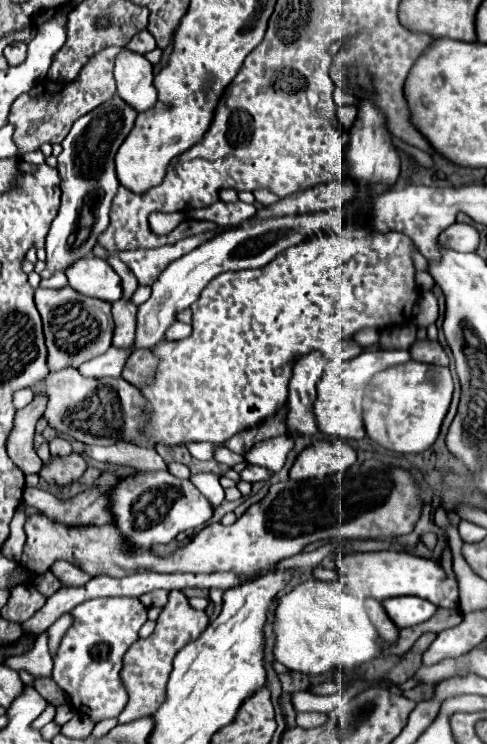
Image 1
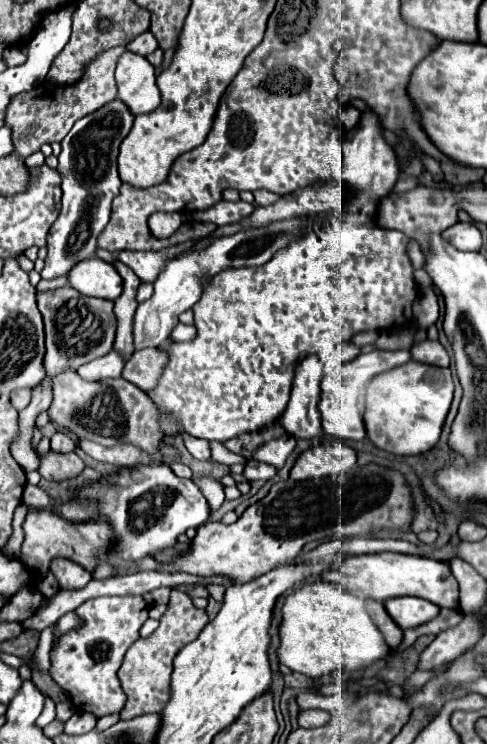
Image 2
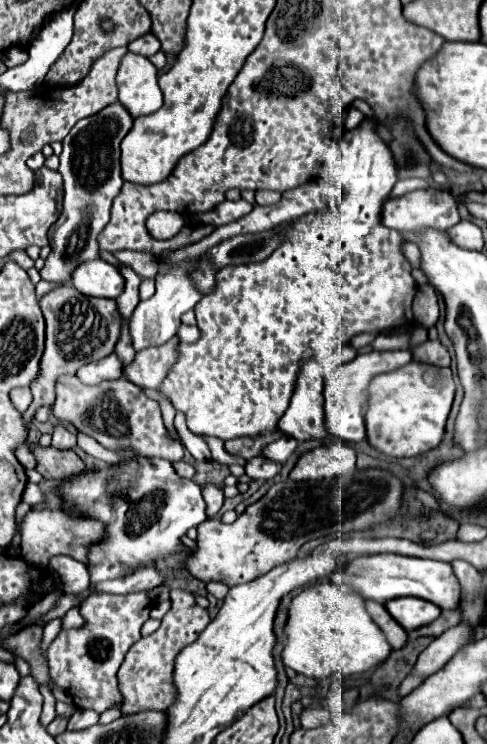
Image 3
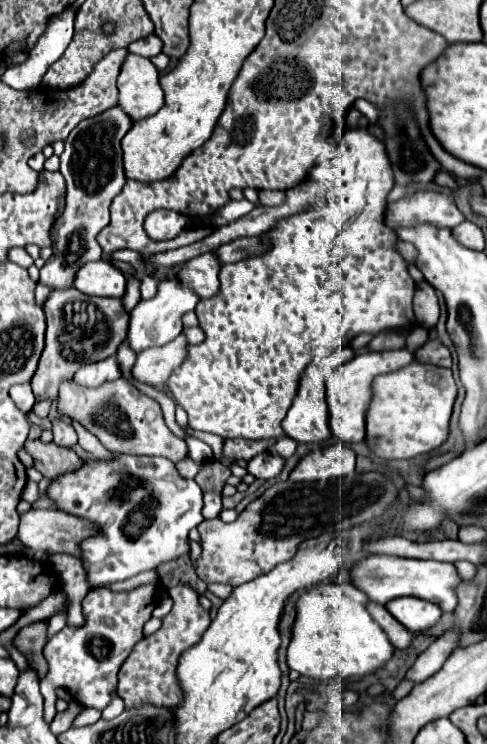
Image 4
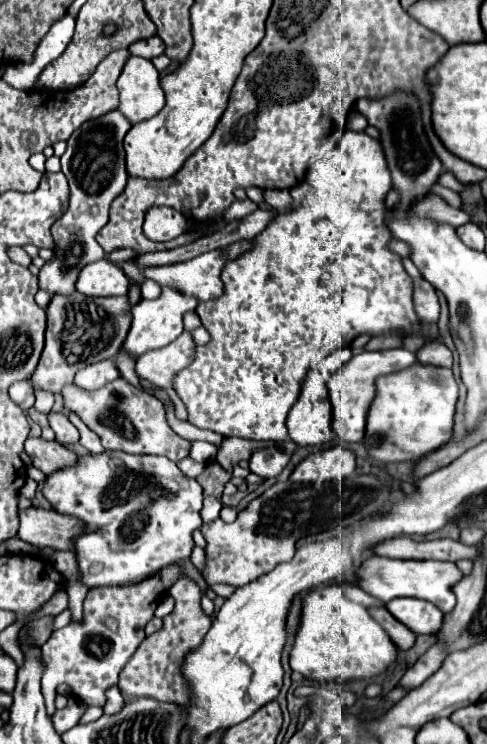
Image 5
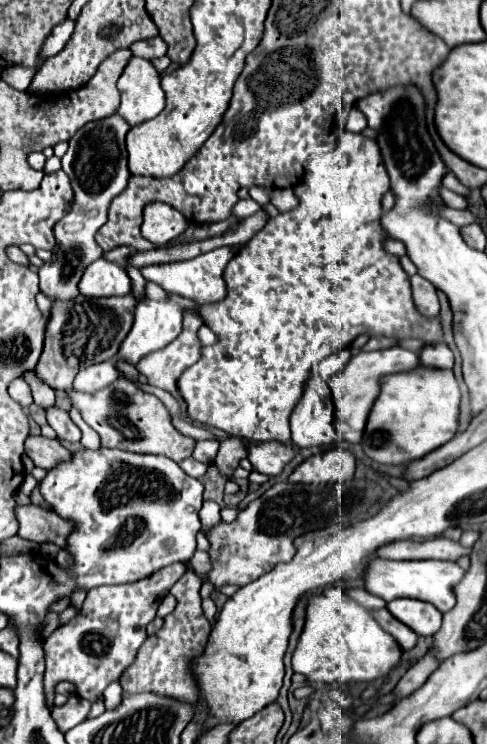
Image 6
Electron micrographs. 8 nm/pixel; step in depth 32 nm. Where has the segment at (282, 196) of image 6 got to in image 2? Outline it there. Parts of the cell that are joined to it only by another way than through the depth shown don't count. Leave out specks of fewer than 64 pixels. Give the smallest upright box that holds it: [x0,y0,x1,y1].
[254,190,280,206]

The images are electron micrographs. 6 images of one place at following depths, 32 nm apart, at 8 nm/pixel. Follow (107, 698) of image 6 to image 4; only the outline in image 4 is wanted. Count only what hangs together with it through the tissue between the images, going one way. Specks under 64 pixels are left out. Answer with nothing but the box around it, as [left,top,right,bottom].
[102,692,124,720]

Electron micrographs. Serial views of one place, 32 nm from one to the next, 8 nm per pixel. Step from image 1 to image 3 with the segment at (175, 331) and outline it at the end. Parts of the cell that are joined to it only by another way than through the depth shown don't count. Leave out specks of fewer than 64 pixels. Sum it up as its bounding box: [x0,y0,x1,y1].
[178,326,200,342]

